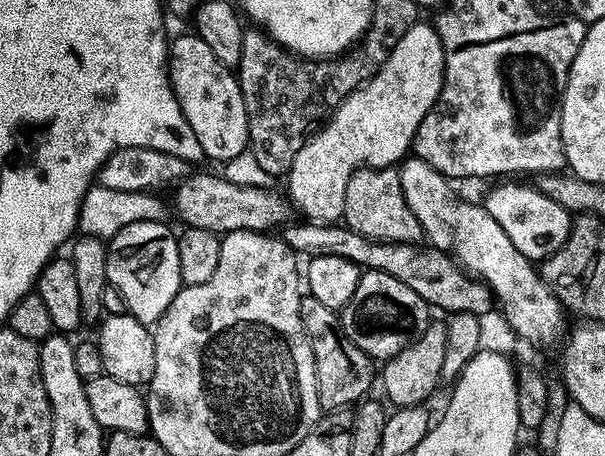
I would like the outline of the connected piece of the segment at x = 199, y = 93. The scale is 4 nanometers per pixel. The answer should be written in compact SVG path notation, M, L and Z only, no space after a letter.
M195 33L180 34L173 42L171 39L168 46L168 83L172 85L182 116L186 116L186 124L194 128L194 136L198 138L198 144L202 144L205 159L228 162L248 150L248 117L237 75L229 67L221 64Z

